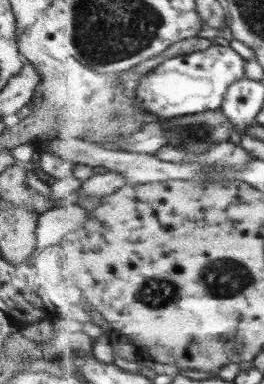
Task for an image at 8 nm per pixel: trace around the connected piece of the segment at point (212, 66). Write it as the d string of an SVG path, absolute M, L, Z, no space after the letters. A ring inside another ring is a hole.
M220 42L204 51L171 57L144 75L135 89L139 106L156 117L164 119L209 110L221 110L231 84L245 77L245 59L231 46Z

